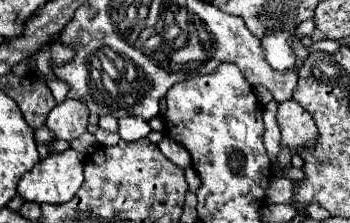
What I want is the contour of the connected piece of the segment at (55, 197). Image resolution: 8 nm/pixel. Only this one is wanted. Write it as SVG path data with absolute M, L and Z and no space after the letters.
M66 150L46 160L40 160L32 172L24 174L18 184L18 194L36 204L64 204L72 200L84 176L84 156L76 150Z

